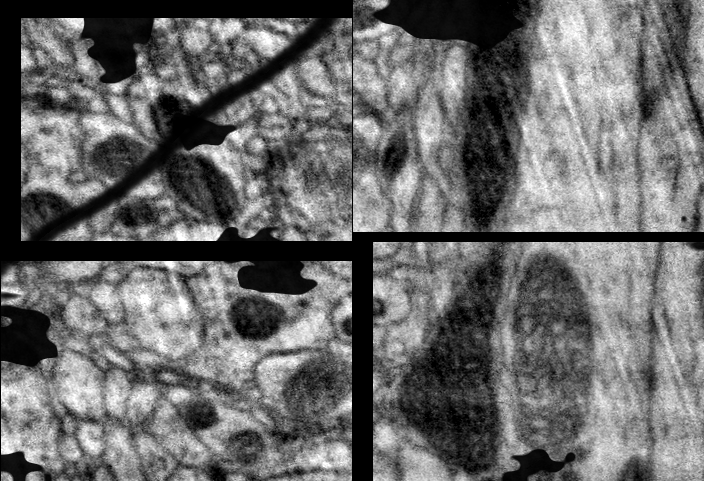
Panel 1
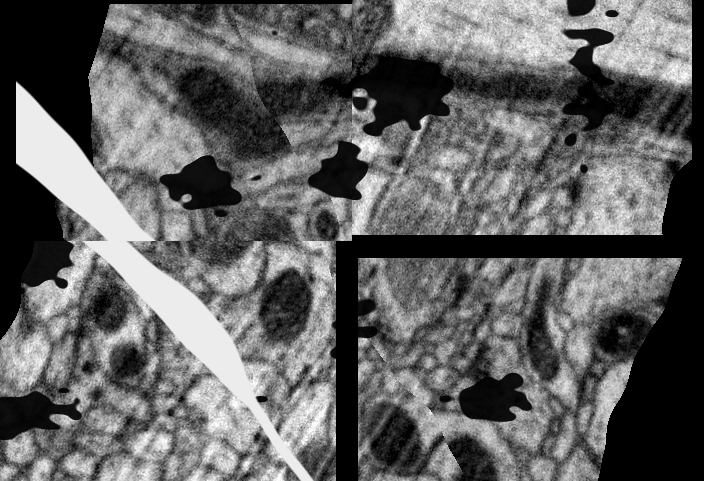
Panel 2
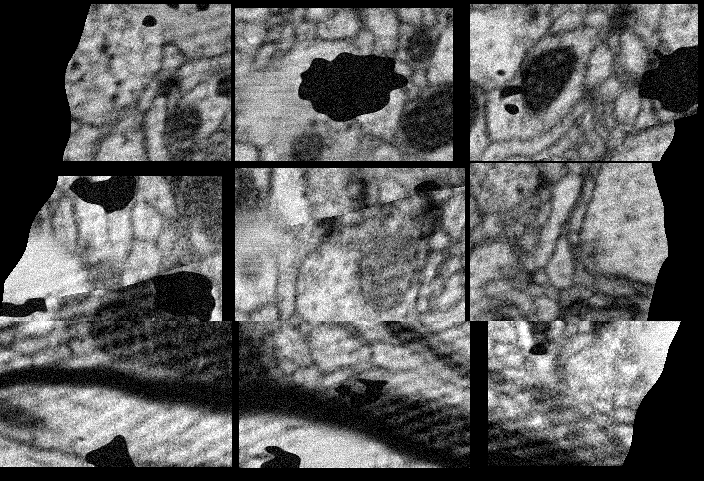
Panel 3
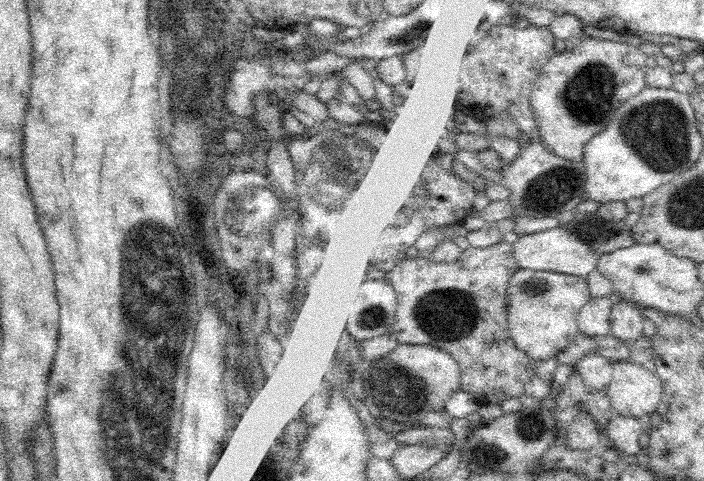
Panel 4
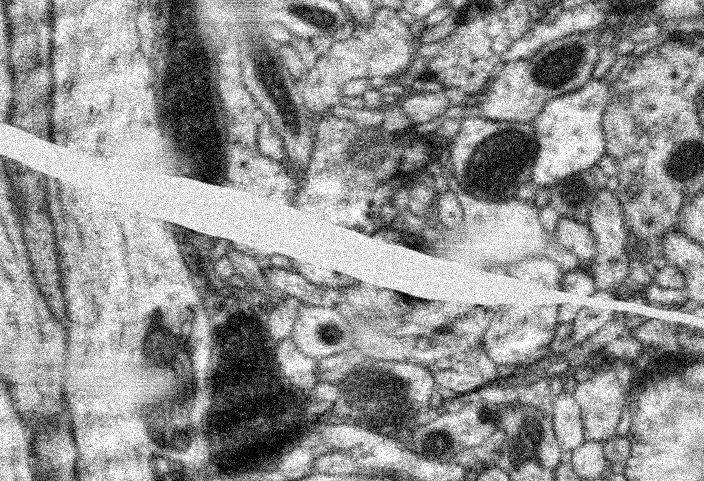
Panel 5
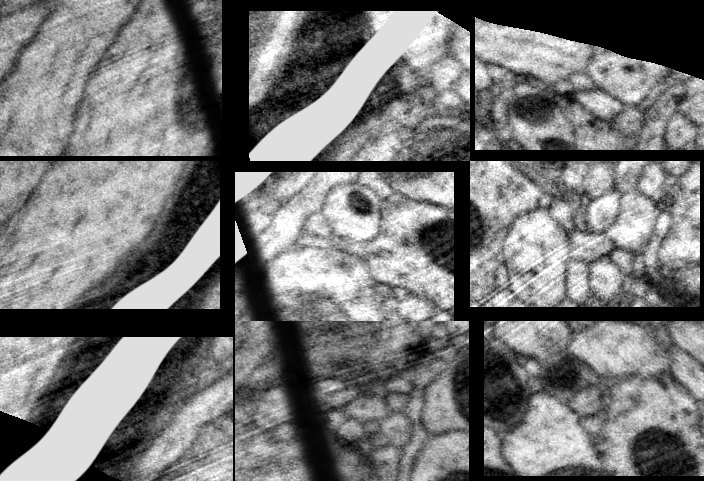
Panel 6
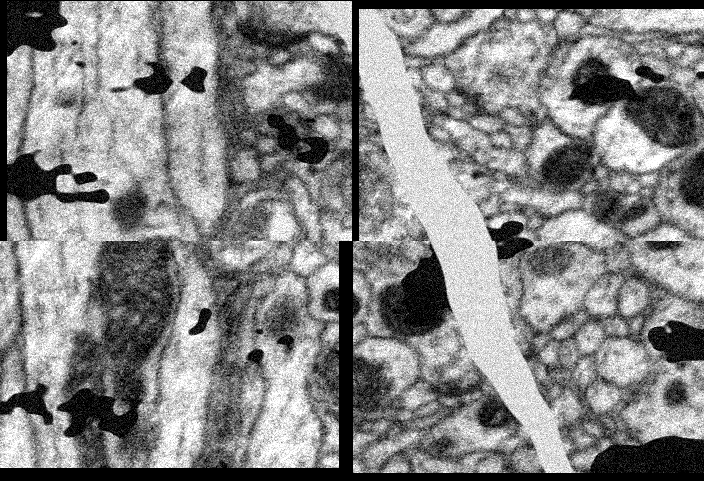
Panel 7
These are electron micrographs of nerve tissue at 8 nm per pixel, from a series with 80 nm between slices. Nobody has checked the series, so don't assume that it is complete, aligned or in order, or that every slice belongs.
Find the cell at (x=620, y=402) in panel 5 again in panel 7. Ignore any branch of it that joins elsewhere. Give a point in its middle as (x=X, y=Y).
(x=624, y=363)

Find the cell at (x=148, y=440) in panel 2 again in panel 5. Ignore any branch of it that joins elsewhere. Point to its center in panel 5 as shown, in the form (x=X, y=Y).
(x=567, y=420)

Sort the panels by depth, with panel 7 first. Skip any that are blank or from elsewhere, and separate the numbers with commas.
7, 4, 2, 6, 1, 3, 5

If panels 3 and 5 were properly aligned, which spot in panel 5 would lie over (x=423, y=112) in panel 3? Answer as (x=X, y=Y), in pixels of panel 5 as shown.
(x=508, y=178)

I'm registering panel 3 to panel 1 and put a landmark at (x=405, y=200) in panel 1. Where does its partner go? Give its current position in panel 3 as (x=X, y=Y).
(x=339, y=325)

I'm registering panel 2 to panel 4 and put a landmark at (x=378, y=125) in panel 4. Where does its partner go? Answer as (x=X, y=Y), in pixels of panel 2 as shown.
(x=452, y=305)

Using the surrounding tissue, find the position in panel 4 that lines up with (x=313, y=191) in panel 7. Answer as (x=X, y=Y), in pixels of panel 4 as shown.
(x=299, y=176)

